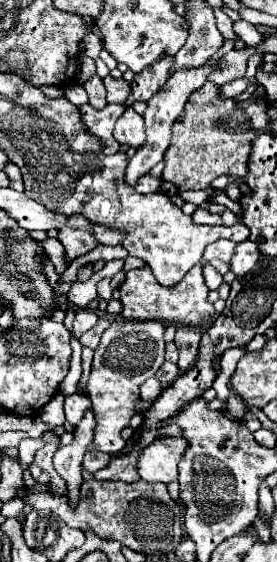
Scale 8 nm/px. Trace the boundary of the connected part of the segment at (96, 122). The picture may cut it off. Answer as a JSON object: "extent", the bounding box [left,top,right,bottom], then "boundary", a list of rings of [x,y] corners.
{"extent":[81,105,125,155],"boundary":[[[91,105],[81,107],[81,119],[91,129],[93,135],[104,141],[105,155],[115,154],[120,150],[121,145],[113,137],[113,125],[123,111],[125,111],[123,105],[105,105],[103,109],[95,109]]]}

